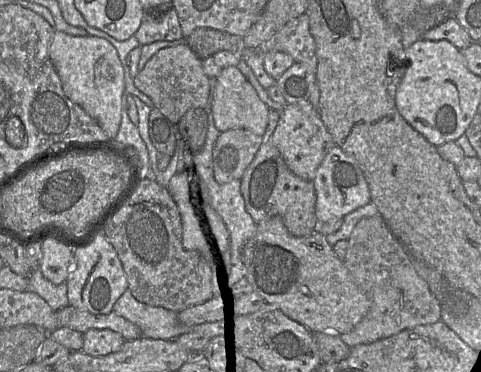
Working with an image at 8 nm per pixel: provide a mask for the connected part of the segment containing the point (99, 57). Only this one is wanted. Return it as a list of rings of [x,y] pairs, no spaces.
[[[56,30],[49,55],[61,79],[65,95],[81,106],[113,139],[119,131],[125,93],[124,68],[116,48],[97,36],[73,36]]]

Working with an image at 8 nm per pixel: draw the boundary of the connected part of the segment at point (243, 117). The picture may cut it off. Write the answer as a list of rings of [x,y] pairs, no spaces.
[[[236,66],[224,67],[216,80],[210,79],[209,82],[216,129],[221,133],[231,129],[245,129],[262,138],[267,127],[269,108],[258,97],[243,73]]]

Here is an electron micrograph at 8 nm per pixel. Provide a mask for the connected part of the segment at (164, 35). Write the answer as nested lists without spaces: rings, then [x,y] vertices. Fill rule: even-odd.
[[[171,1],[154,6],[147,14],[135,33],[140,45],[156,41],[175,41],[183,38],[177,11]]]

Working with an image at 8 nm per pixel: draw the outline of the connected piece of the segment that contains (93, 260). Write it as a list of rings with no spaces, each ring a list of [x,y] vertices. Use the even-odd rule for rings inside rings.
[[[100,233],[92,244],[73,249],[75,265],[66,279],[69,305],[93,314],[108,314],[115,302],[128,289],[127,278],[121,260],[104,233]]]

